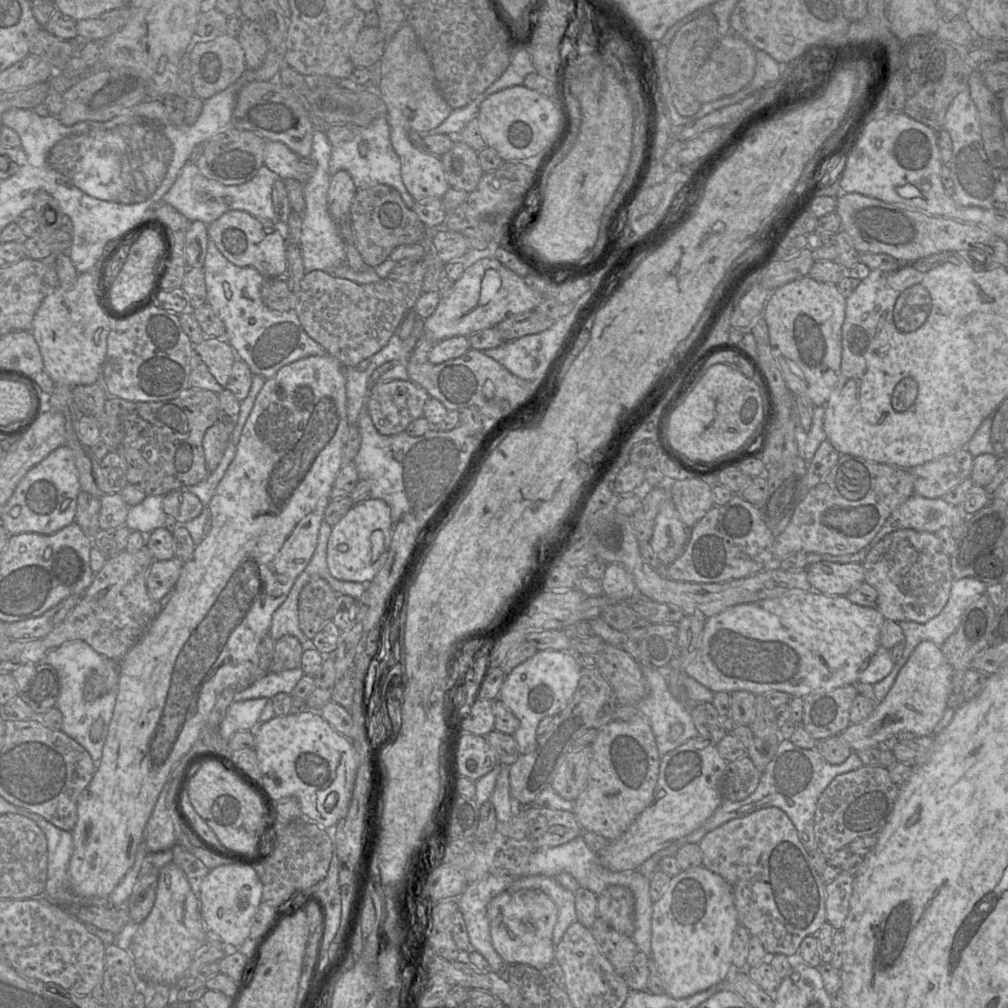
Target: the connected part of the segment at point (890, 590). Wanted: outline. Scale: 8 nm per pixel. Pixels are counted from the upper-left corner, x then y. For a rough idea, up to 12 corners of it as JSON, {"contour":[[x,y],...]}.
{"contour":[[935,533],[887,534],[863,562],[887,620],[925,623],[954,577]]}

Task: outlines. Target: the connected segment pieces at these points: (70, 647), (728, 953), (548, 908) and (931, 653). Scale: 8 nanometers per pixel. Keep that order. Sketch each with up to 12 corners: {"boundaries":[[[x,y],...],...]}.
{"boundaries":[[[75,640],[44,661],[60,677],[61,730],[90,754],[95,772],[117,688],[84,699],[87,677],[105,659]],[[701,866],[653,903],[651,957],[667,995],[732,973],[731,886]],[[543,891],[489,902],[492,945],[505,964],[555,960],[558,907]],[[918,644],[885,698],[841,733],[852,751],[889,736],[932,736],[953,668]]]}

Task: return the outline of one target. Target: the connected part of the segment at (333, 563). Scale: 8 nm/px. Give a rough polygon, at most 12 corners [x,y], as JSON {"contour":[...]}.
{"contour":[[370,498],[332,527],[331,575],[368,584],[384,564],[394,524]]}

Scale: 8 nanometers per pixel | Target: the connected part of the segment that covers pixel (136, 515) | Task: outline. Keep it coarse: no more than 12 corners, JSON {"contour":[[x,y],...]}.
{"contour":[[163,496],[128,509],[125,525],[149,535],[164,526]]}

